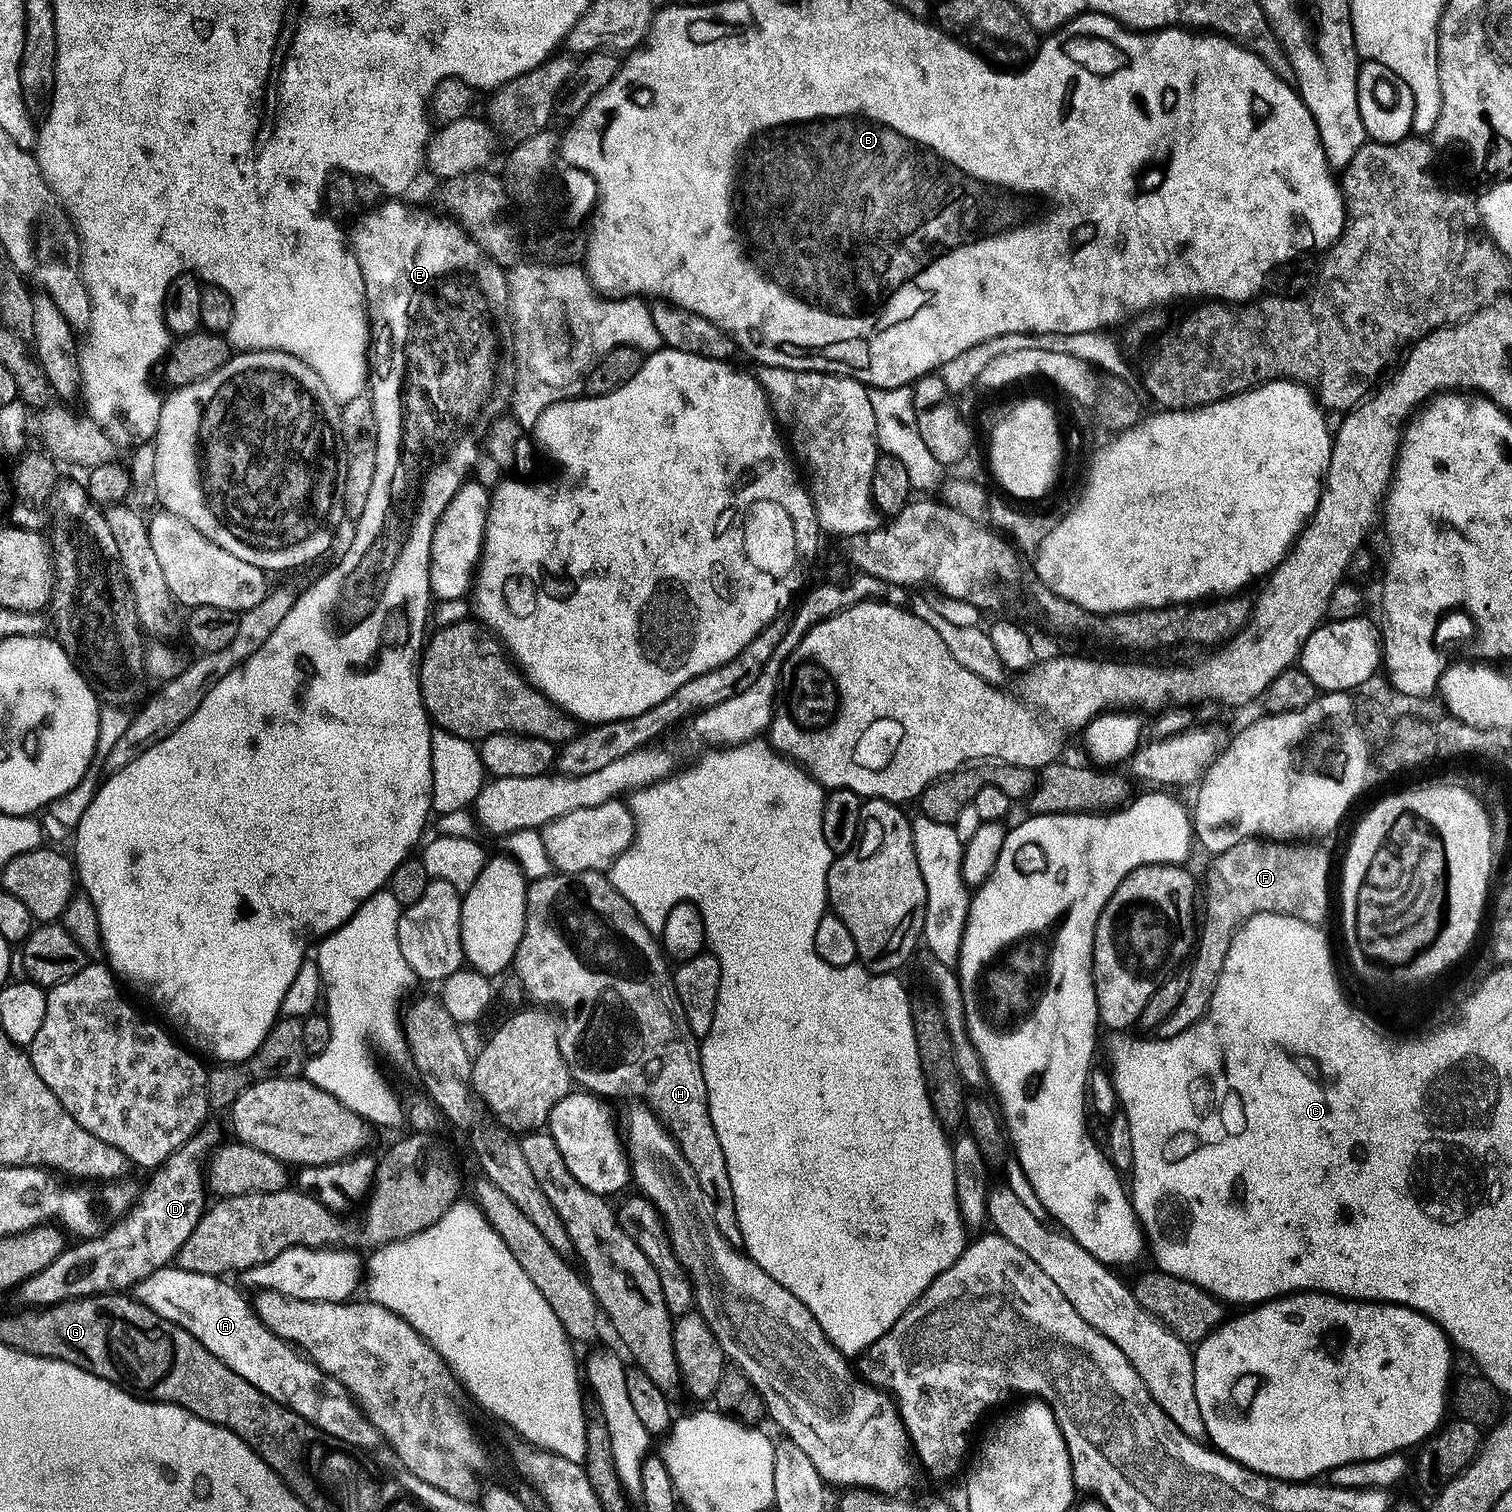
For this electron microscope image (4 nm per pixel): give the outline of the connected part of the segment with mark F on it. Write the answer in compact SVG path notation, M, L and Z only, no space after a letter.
M1248 840L1211 861L1212 869L1208 872L1208 913L1202 916L1198 947L1191 961L1192 972L1187 973L1186 994L1178 1010L1174 1010L1174 1014L1162 1022L1159 1039L1178 1038L1178 1034L1186 1034L1199 1020L1203 1020L1212 1004L1214 990L1218 990L1218 978L1226 966L1226 954L1230 954L1230 946L1247 920L1269 912L1324 926L1328 920L1328 907L1334 904L1333 893L1332 896L1328 893L1332 860L1322 849L1312 846L1308 842Z

